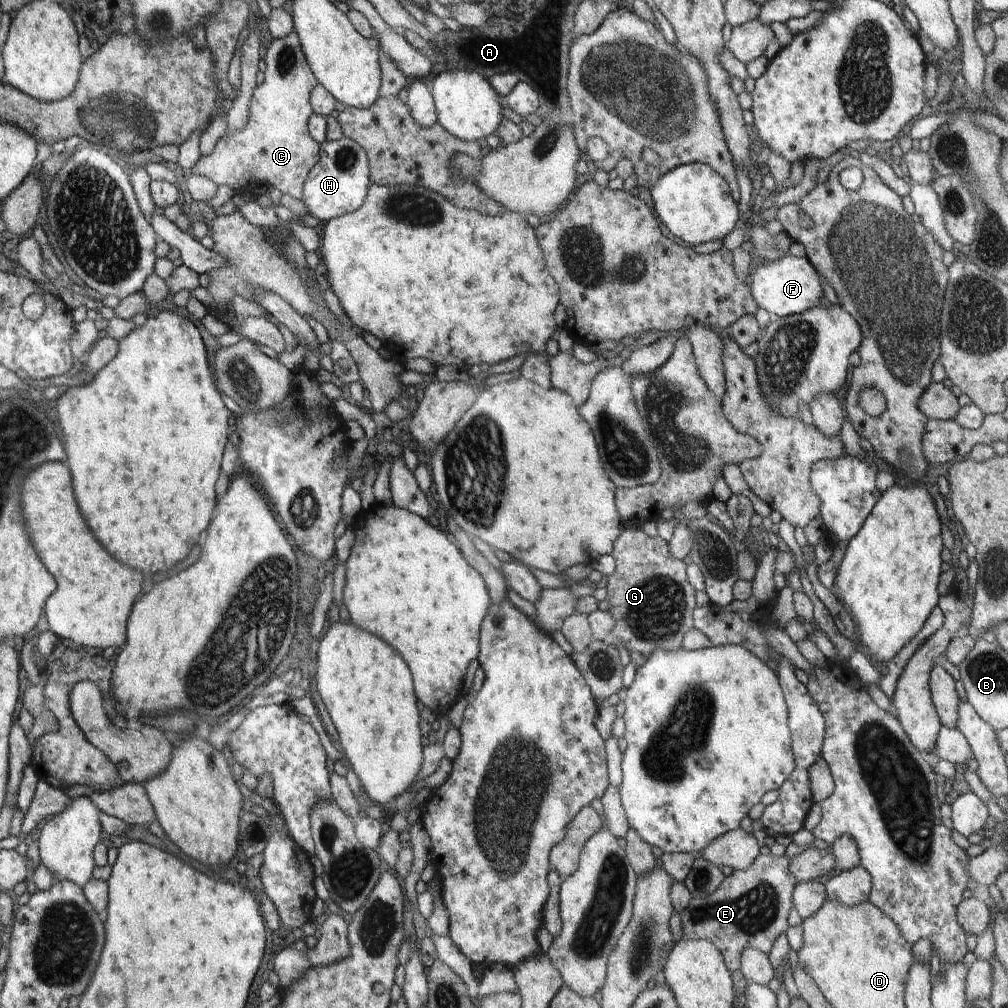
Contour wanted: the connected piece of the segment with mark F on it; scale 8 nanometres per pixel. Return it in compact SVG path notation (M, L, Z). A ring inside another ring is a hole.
M788 254L776 262L759 264L754 270L754 274L748 276L748 281L757 307L766 310L775 318L801 314L821 304L823 290L819 274L806 257L797 258Z

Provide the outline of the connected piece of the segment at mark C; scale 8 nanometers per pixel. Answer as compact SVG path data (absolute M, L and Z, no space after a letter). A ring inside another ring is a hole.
M292 30L286 38L274 38L263 59L267 67L264 70L264 82L254 88L246 128L223 136L212 154L198 158L198 162L192 166L192 174L204 176L217 186L230 186L237 194L252 193L259 185L269 185L282 192L282 195L288 194L302 200L306 178L319 160L319 144L312 139L307 128L308 118L313 114L310 94L319 83L308 66L296 30Z

